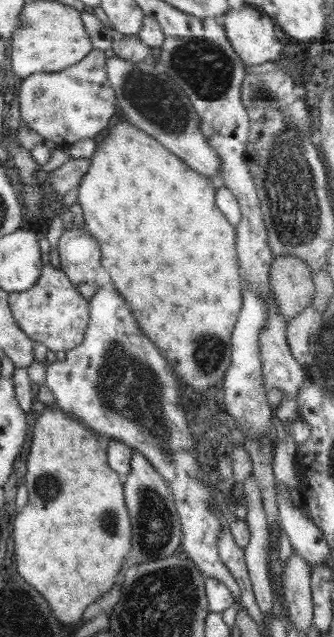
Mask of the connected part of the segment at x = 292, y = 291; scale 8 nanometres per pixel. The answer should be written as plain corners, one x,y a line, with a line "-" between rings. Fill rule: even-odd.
275,256
268,270
268,287
283,321
301,313
314,296
310,268
294,256

